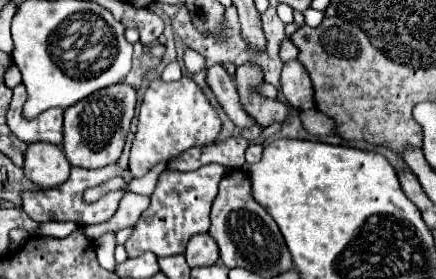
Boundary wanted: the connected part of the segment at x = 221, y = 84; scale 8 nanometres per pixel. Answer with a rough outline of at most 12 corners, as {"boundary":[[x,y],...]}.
{"boundary":[[223,64],[207,70],[207,82],[225,114],[239,128],[255,126],[239,100],[235,78]]}

